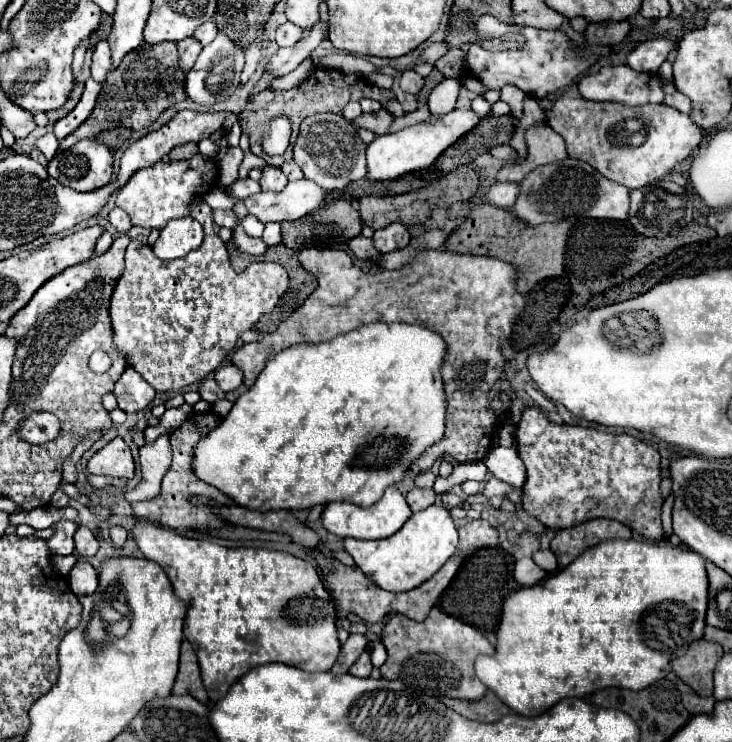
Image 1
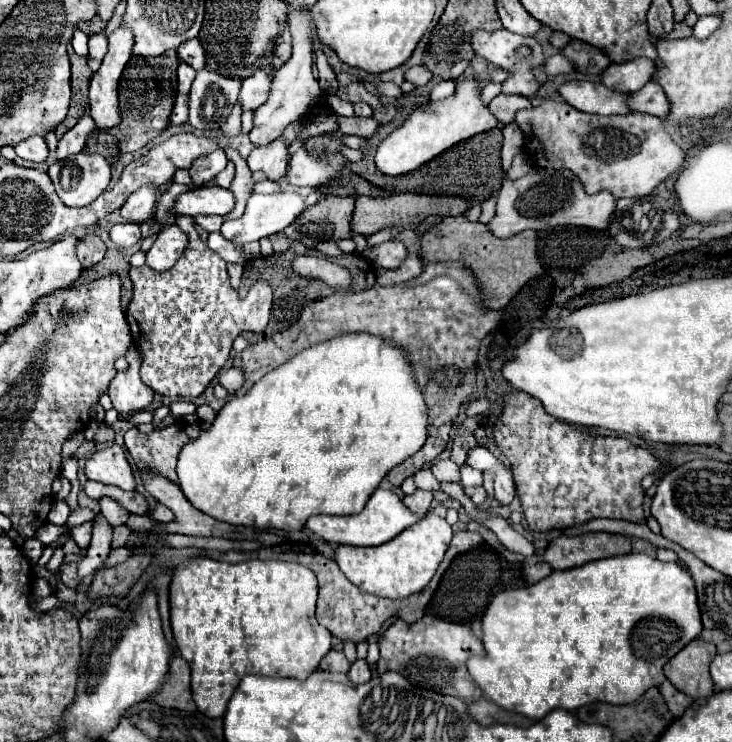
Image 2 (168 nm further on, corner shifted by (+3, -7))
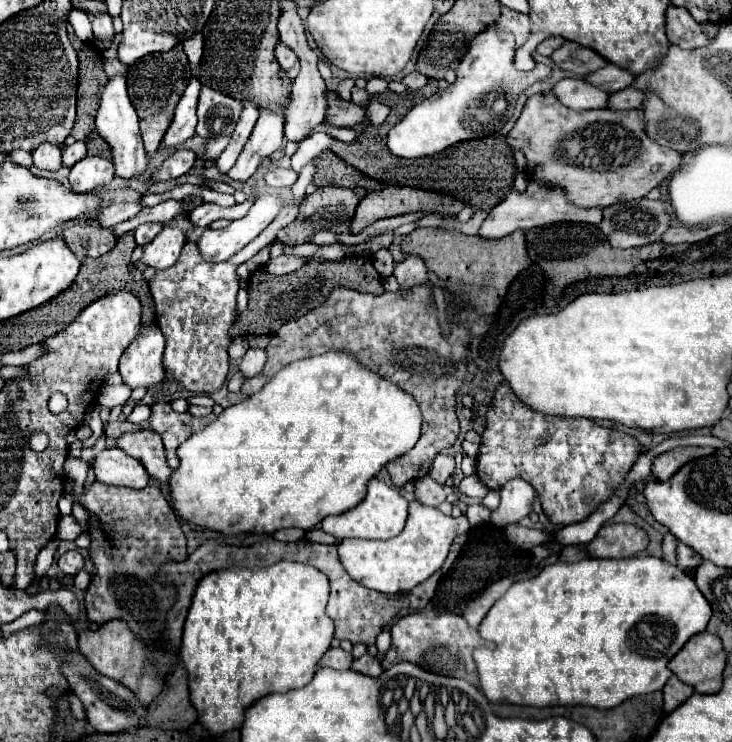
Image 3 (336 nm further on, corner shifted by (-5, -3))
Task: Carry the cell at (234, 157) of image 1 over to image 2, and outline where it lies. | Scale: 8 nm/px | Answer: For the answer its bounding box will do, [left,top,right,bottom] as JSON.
[249,8,321,146]

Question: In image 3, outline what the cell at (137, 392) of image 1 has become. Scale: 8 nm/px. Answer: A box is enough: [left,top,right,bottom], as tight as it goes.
[119,326,165,390]

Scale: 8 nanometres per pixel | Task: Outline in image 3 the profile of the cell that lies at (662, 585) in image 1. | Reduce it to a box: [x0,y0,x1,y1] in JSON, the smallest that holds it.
[477,556,711,708]

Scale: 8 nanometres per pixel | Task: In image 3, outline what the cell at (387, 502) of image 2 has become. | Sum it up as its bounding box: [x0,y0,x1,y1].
[321,478,409,540]

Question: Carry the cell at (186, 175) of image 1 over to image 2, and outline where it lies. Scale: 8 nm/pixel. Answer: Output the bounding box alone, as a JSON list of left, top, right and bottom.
[121,188,157,222]

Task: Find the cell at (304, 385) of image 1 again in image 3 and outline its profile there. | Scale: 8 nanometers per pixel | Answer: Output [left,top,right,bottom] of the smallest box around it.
[171,352,421,534]

